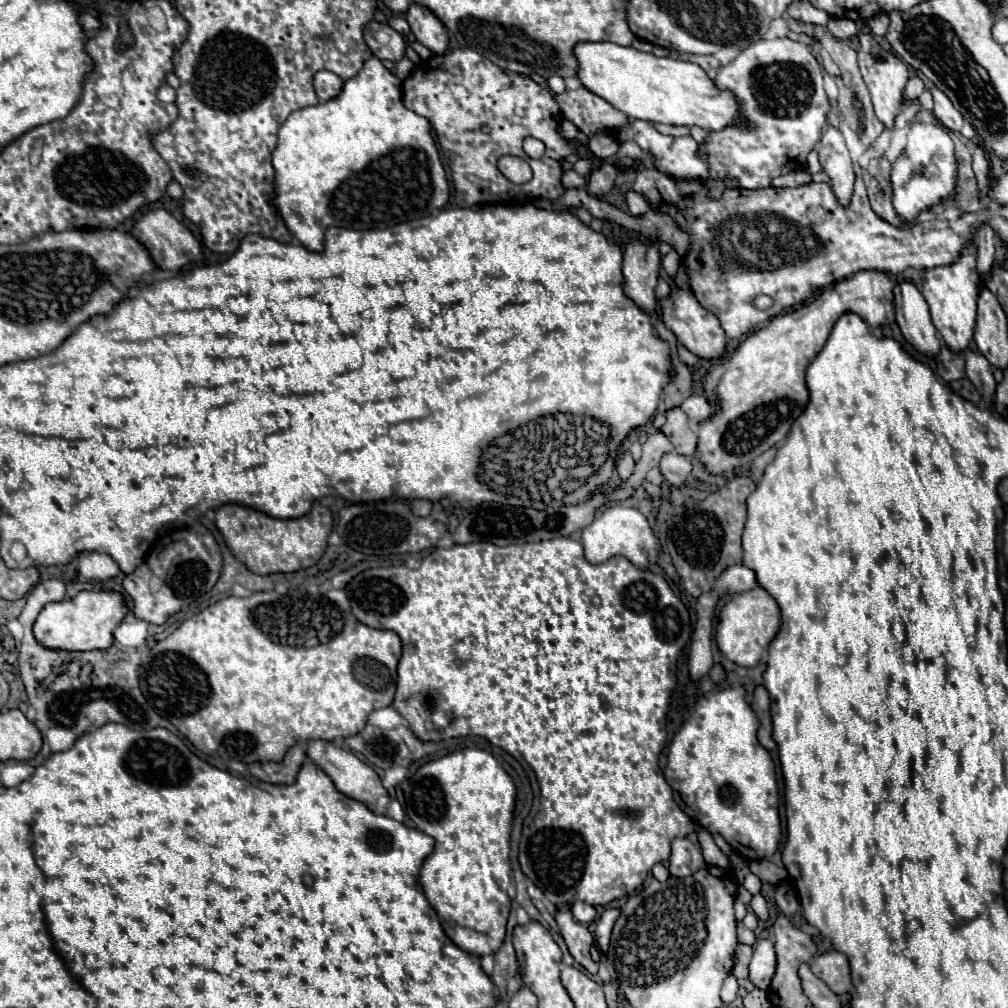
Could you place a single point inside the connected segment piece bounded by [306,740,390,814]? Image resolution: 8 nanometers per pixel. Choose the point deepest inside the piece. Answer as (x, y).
(352, 777)

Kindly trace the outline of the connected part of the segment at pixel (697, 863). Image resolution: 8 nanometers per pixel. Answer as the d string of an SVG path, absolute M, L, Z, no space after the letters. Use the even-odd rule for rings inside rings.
M688 838L672 840L672 856L670 856L670 874L672 876L690 876L692 872L704 866L704 858L700 846Z

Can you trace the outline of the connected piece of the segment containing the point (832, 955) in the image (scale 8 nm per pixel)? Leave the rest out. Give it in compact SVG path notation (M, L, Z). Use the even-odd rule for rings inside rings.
M830 950L826 954L818 954L810 962L812 972L836 994L848 994L852 992L852 980L850 980L850 966L848 958L842 952Z

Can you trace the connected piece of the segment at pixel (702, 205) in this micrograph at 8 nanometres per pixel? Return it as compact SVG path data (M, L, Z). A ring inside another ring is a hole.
M640 168L636 182L632 186L634 192L640 192L648 204L658 210L658 200L662 200L664 208L668 208L668 216L676 222L680 230L690 236L690 258L688 266L688 284L698 302L710 310L722 324L728 338L740 338L748 334L756 324L766 322L782 314L784 310L810 300L816 290L828 288L830 284L856 274L860 270L878 270L890 276L902 274L906 268L934 268L952 264L966 246L966 234L970 226L976 226L980 220L980 210L976 214L964 214L956 220L956 232L950 228L948 220L928 220L916 222L910 228L896 228L884 220L880 220L868 202L866 186L862 176L856 176L854 194L848 206L842 206L834 198L834 190L830 184L806 184L798 188L764 188L764 190L742 190L742 188L726 188L722 196L710 198L708 186L704 180L676 180L668 174L658 172L656 168ZM760 294L766 294L774 300L770 310L758 310L752 300Z

